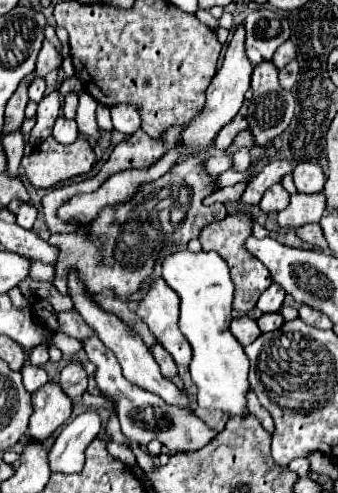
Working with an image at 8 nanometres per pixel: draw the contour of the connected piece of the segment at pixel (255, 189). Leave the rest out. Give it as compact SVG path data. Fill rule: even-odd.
M281 159L269 161L269 163L249 181L247 191L243 193L241 201L247 203L247 205L257 205L259 199L263 197L263 193L265 193L271 185L281 183L281 179L283 179L285 175L289 175L289 173L293 173L293 165L291 165L291 163L281 161Z

